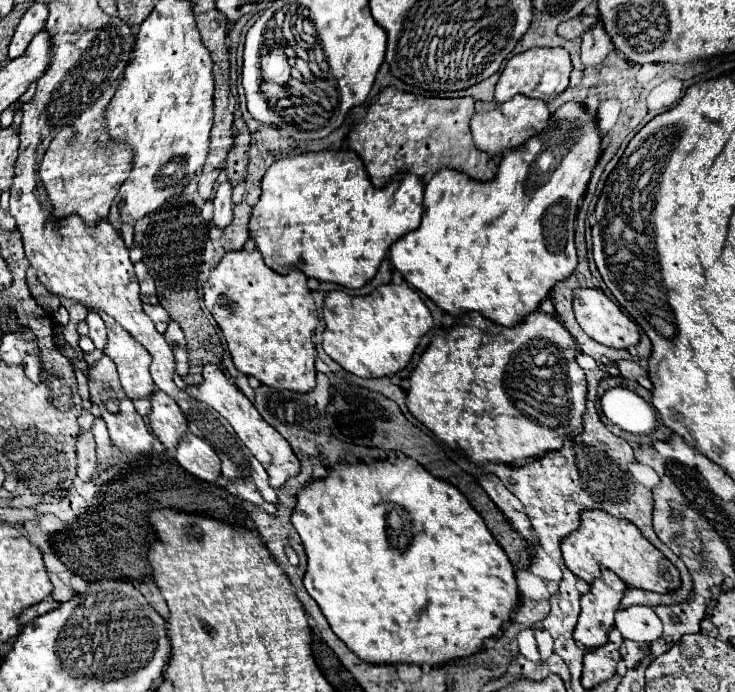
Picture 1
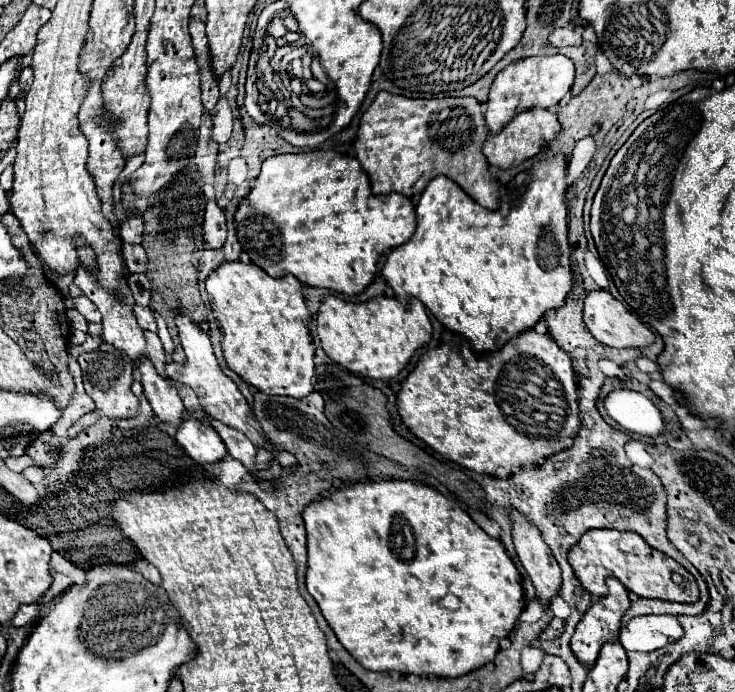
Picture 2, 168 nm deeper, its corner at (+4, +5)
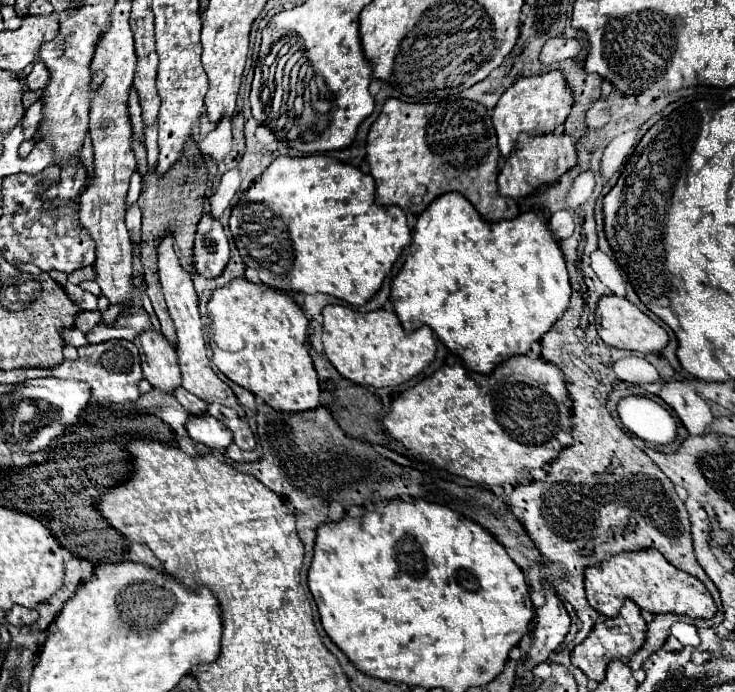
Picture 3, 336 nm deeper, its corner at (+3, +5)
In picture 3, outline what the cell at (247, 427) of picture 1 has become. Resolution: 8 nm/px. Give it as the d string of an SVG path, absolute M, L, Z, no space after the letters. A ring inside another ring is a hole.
M167 233L163 237L163 241L159 243L157 247L157 255L159 255L159 283L163 287L163 297L165 297L165 303L167 303L167 311L177 327L177 353L179 353L179 367L181 367L181 385L201 397L203 401L207 403L221 403L225 407L231 407L231 409L237 409L239 411L239 417L245 419L243 415L243 407L239 405L235 393L231 391L231 387L227 383L223 383L217 373L209 367L209 359L207 359L207 353L205 353L205 337L203 337L203 323L201 323L201 315L199 315L199 307L197 307L197 293L193 289L193 281L191 281L191 273L187 273L175 251L173 251L173 239L171 239L171 233Z

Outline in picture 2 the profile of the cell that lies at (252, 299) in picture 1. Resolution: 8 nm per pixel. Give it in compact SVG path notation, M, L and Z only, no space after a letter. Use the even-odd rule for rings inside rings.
M226 261L208 275L204 285L222 333L228 367L268 395L306 397L312 391L316 347L308 333L310 311L300 291L302 283L292 275L272 279L254 263Z

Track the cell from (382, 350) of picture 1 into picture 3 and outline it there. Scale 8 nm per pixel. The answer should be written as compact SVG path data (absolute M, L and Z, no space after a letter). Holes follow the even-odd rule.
M343 305L323 309L323 351L335 369L349 381L363 387L395 387L417 377L435 359L435 337L429 327L405 333L391 311L359 313Z

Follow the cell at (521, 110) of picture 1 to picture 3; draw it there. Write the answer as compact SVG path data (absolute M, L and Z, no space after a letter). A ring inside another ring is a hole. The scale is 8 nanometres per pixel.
M537 135L537 137L521 137L517 151L505 161L501 173L499 173L499 193L503 197L527 197L533 195L539 187L557 183L561 175L571 171L577 165L577 151L573 145L573 139L569 135Z

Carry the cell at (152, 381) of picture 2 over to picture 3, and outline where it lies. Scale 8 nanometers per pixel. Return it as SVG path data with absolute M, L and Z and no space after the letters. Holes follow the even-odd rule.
M141 331L135 339L135 345L141 351L143 375L155 389L171 393L175 387L181 385L177 351L173 345L169 345L161 331Z

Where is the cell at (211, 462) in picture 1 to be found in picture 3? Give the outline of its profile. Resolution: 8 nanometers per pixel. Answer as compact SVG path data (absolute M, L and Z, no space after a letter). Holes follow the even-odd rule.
M209 413L191 415L187 421L187 431L189 431L191 439L207 445L209 449L217 449L217 451L225 451L233 441L231 429L225 427L223 423L219 423Z

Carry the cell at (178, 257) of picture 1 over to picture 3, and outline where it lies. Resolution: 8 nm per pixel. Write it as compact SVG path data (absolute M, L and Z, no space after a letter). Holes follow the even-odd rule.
M189 139L185 143L183 155L179 157L179 161L163 175L157 173L147 173L143 177L143 189L141 189L141 197L139 197L139 207L143 211L143 241L141 241L141 263L143 263L143 273L145 273L145 281L147 281L147 295L153 303L155 315L161 321L161 333L167 337L167 341L171 345L177 345L177 335L175 335L175 325L167 313L165 301L163 301L163 293L161 293L161 285L157 281L157 243L161 243L165 231L171 231L173 235L173 243L175 243L175 253L183 265L185 271L193 273L193 261L191 261L191 251L193 251L193 237L195 237L195 227L197 221L203 215L203 201L205 201L205 191L207 191L207 167L203 161L203 155L199 151L199 145Z

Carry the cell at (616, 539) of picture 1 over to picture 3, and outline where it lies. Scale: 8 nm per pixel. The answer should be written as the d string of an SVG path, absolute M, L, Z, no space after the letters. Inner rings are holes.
M651 549L637 553L619 553L603 561L599 567L589 567L585 573L585 591L589 605L605 617L617 617L625 599L635 601L651 615L677 613L695 619L711 619L717 613L711 593L699 579L685 571L679 571L661 553Z

